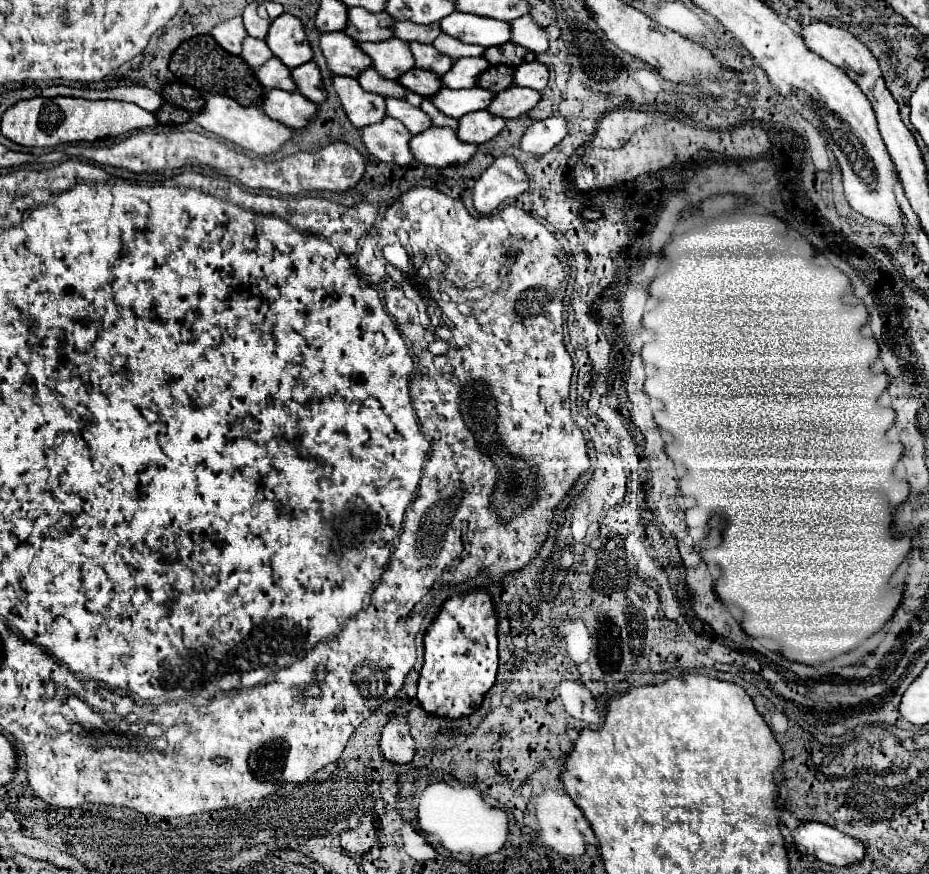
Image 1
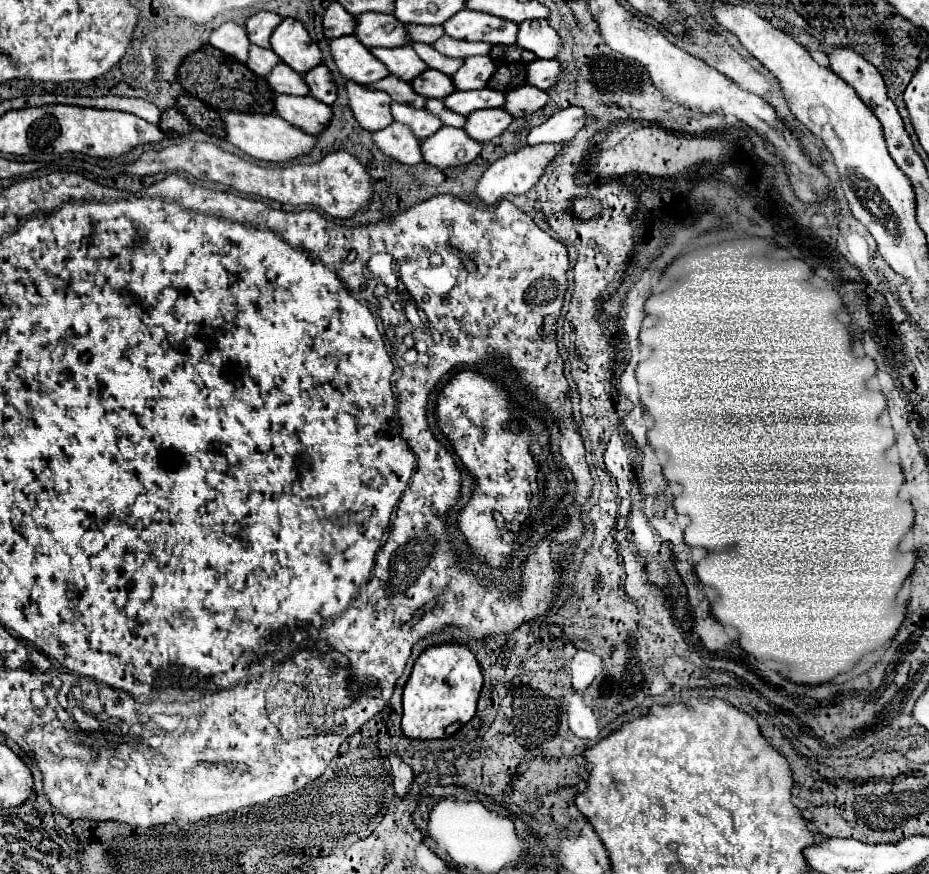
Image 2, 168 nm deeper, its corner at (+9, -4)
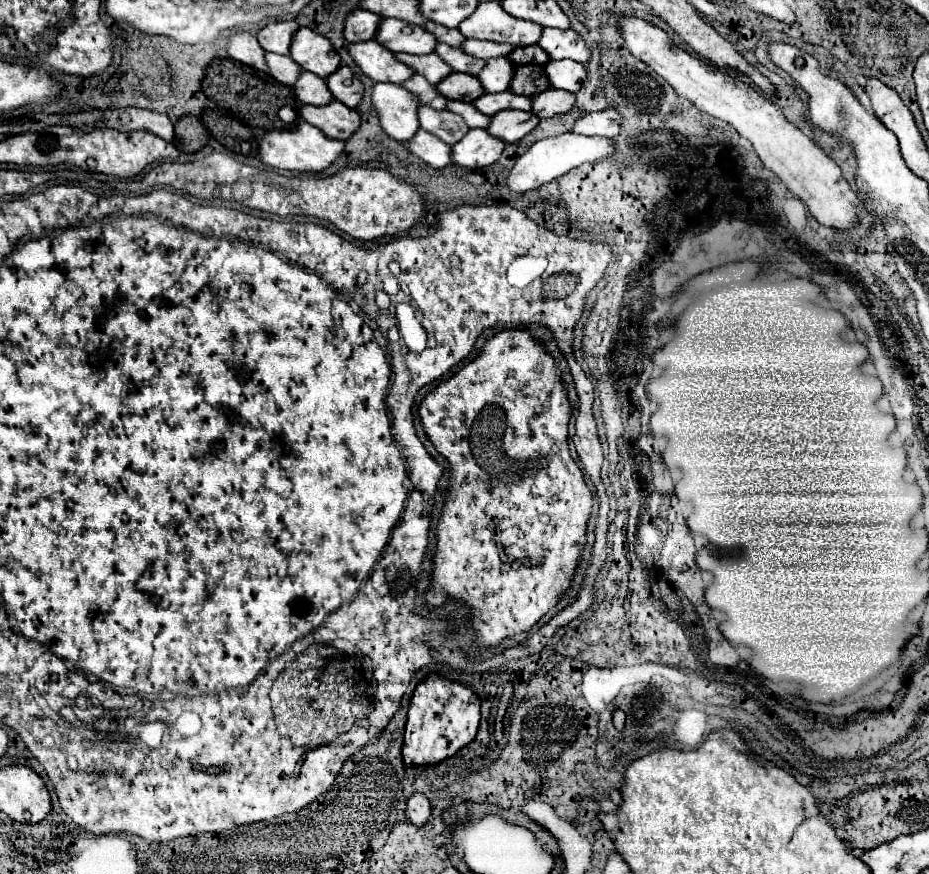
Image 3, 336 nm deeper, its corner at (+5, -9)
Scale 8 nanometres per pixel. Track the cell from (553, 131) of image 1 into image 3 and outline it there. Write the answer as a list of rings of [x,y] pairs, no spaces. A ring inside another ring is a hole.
[[[615,109],[587,113],[585,117],[579,119],[579,123],[575,123],[573,131],[579,135],[599,135],[615,139],[621,133],[621,119],[623,115]]]

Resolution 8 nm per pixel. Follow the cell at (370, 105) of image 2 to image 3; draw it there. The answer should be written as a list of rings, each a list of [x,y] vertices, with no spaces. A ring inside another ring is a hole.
[[[375,83],[373,105],[379,113],[381,127],[397,141],[409,141],[419,129],[419,99],[397,83]]]

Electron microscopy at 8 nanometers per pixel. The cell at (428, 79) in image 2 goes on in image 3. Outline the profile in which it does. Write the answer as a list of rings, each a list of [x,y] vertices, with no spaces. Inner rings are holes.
[[[451,73],[447,79],[443,79],[437,85],[439,93],[445,95],[447,99],[457,99],[457,101],[475,101],[481,95],[485,95],[481,81],[475,75],[469,73]]]

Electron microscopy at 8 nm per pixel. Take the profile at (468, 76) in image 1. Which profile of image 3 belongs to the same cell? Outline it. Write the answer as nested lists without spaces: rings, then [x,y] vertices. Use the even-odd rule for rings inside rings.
[[[497,57],[491,59],[477,77],[481,79],[487,93],[497,93],[497,91],[507,91],[511,87],[513,75],[515,75],[515,65],[509,61],[509,57]]]

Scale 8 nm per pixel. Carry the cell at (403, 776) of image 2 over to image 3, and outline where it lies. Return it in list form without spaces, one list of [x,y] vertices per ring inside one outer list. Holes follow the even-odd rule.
[[[415,793],[409,801],[407,801],[407,809],[405,809],[407,817],[417,825],[423,827],[429,819],[431,819],[431,803],[425,795]]]

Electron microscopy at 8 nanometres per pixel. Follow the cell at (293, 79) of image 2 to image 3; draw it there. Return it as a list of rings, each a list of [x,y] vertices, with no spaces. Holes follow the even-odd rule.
[[[303,71],[299,81],[295,83],[295,95],[301,103],[305,105],[327,105],[331,103],[335,97],[329,93],[329,87],[327,87],[327,81],[317,77],[315,73],[309,73],[309,71]]]

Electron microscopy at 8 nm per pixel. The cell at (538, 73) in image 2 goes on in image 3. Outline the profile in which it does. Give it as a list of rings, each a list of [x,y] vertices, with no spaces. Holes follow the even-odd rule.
[[[561,59],[561,61],[549,61],[545,65],[551,87],[555,89],[565,89],[571,93],[577,93],[587,79],[587,69],[583,63],[571,61],[571,59]]]

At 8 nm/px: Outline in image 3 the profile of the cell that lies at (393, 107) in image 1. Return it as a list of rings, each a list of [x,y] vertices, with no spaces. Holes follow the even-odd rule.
[[[431,105],[419,107],[419,121],[425,131],[435,133],[441,141],[445,141],[449,145],[455,145],[457,141],[461,141],[465,137],[465,133],[469,131],[463,117],[459,117],[457,113],[451,113],[447,109],[437,111]]]

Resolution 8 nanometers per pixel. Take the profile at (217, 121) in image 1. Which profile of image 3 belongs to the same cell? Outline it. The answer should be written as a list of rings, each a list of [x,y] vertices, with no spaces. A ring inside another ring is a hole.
[[[299,121],[293,131],[269,131],[259,139],[259,157],[271,167],[287,169],[287,171],[323,171],[327,169],[341,153],[345,143],[339,139],[329,139],[321,129],[309,125],[307,121]]]

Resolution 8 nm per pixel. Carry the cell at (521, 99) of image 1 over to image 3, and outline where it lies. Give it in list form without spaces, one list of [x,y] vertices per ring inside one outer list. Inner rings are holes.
[[[549,89],[531,97],[531,105],[537,117],[555,117],[561,113],[569,113],[575,107],[575,95],[563,89]]]

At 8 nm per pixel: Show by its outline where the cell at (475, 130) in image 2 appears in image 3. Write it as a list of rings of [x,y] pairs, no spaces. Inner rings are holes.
[[[499,111],[491,117],[487,131],[505,143],[517,143],[539,125],[539,117],[527,111]]]

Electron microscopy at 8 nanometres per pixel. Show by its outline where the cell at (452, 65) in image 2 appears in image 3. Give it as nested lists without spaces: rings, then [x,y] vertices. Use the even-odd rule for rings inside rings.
[[[439,43],[435,53],[439,57],[443,57],[443,61],[447,61],[453,71],[461,71],[461,73],[471,73],[471,75],[479,75],[479,71],[485,67],[487,59],[477,59],[477,57],[471,57],[467,55],[461,47],[451,47],[451,45],[445,45],[445,43]]]

